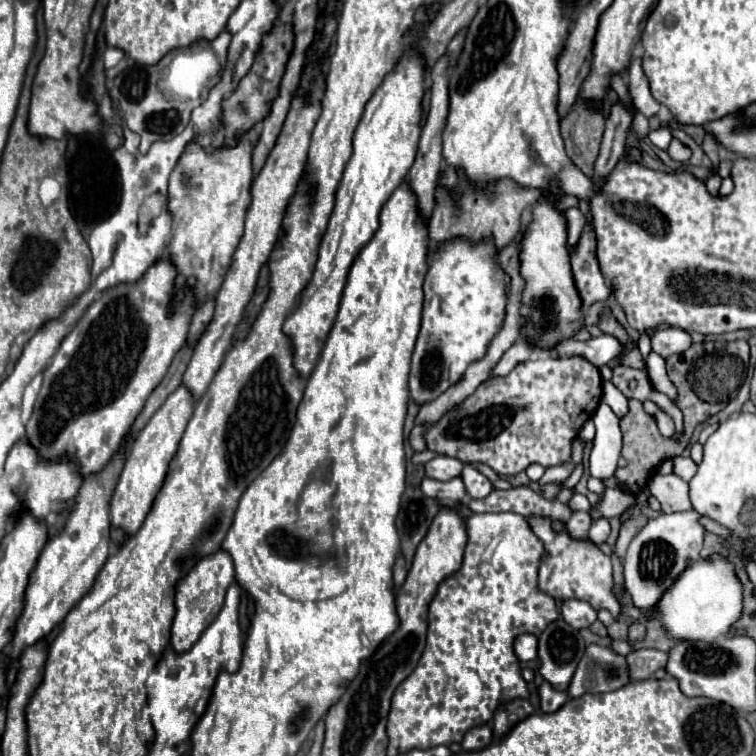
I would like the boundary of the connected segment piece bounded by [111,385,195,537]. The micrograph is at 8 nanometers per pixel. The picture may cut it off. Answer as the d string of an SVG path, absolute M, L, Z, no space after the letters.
M179 385L167 397L167 401L155 411L155 415L139 431L135 443L131 445L129 457L125 461L125 469L119 477L119 483L111 499L111 527L125 531L125 537L131 537L143 525L147 513L151 511L151 503L155 501L157 493L165 483L165 475L169 473L169 463L177 453L181 435L193 415L193 407L195 407L195 399L191 391L185 385Z

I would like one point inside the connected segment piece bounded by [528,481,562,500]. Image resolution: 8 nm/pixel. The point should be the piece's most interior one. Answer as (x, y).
(549, 491)

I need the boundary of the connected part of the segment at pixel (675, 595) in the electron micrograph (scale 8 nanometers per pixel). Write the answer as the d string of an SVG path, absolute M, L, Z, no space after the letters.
M715 555L709 561L697 559L677 577L673 587L665 591L663 599L659 601L657 617L675 639L715 641L719 635L725 635L729 627L739 619L741 599L743 589L739 579L733 575L733 565L725 557Z

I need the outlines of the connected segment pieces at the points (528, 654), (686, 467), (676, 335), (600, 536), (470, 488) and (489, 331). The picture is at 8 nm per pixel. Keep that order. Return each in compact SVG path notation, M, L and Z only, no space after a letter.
M519 635L513 647L515 647L515 655L519 657L519 661L537 659L537 637L535 635Z
M675 457L673 467L679 467L679 477L685 481L689 481L697 471L697 463L691 457Z
M665 327L657 329L655 335L651 337L651 349L663 359L667 359L671 353L681 353L689 347L691 347L691 337L683 329Z
M599 517L599 519L595 519L595 523L591 525L589 537L591 537L591 541L593 541L595 545L601 545L603 541L607 541L607 537L609 537L610 533L611 527L609 521L607 521L605 517Z
M465 465L463 467L463 475L461 475L465 487L467 487L467 493L473 497L473 499L485 499L489 493L491 493L491 483L489 479L479 473L477 469L473 469L471 465Z
M451 239L437 249L423 285L425 303L423 303L421 331L415 343L411 373L409 373L409 393L413 403L423 405L427 401L437 399L447 387L451 387L455 381L461 379L461 375L465 373L471 361L481 359L485 355L489 341L493 339L499 325L503 323L507 281L509 281L507 275L497 265L495 247L489 243L471 245L465 239Z

